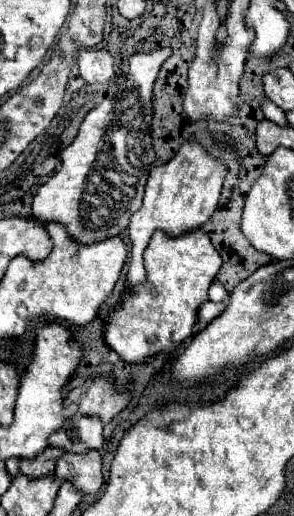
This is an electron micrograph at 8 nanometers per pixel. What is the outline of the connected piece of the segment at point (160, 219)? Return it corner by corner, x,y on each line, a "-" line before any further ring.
193,141
185,143
171,161
167,161
165,165
153,167
149,171
143,205
137,213
131,215
131,223
129,223
131,265
127,273
127,287
133,287
147,277
143,267
143,251
147,249
157,229
177,237
181,233
201,227
213,215
221,195
225,175
227,175
227,165
223,163
223,159
209,155
199,143
193,143

